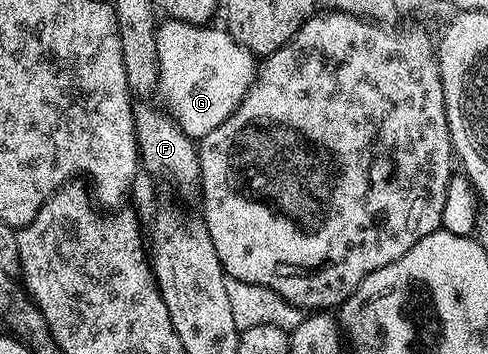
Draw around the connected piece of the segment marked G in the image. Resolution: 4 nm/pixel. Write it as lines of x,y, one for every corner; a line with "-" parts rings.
166,18
157,29
157,64
159,65
159,95
162,95
164,106
170,115
177,120
177,123
185,132
195,141
200,141
203,137
207,137
207,133
211,133
211,129
215,129
218,125
223,125
223,121
227,121
227,117
231,117
231,113
235,113
235,109
239,109
239,105
243,101
243,97
248,93
257,78
258,60
245,48
242,43
235,41
228,33
228,30
222,29
220,26
214,25
198,25
196,23
184,23
182,19

